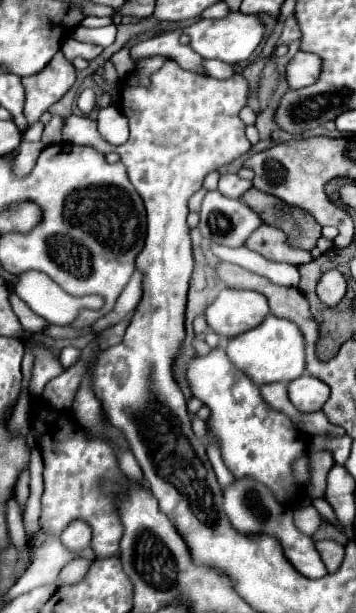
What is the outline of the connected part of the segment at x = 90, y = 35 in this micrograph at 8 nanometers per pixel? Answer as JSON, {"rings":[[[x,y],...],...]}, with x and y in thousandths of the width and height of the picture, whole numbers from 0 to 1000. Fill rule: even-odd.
{"rings":[[[301,41],[301,44],[278,44],[278,47],[239,47],[239,44],[211,44],[205,47],[205,60],[216,67],[233,67],[233,70],[267,70],[267,73],[284,73],[284,77],[306,77],[317,67],[323,67],[323,41]]]}

